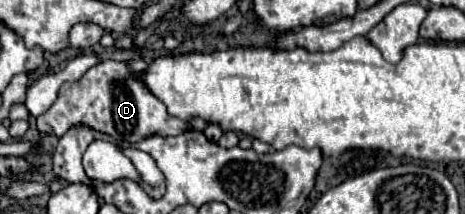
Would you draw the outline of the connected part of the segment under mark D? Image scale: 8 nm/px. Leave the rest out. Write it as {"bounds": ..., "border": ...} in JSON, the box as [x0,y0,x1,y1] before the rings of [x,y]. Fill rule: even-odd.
{"bounds":[38,61,188,141],"border":[[[102,61],[88,69],[80,81],[64,83],[56,103],[38,117],[38,131],[62,137],[74,125],[90,125],[96,131],[112,135],[116,141],[142,141],[152,135],[180,135],[188,125],[168,115],[164,103],[156,99],[146,85],[132,75],[124,61]]]}

